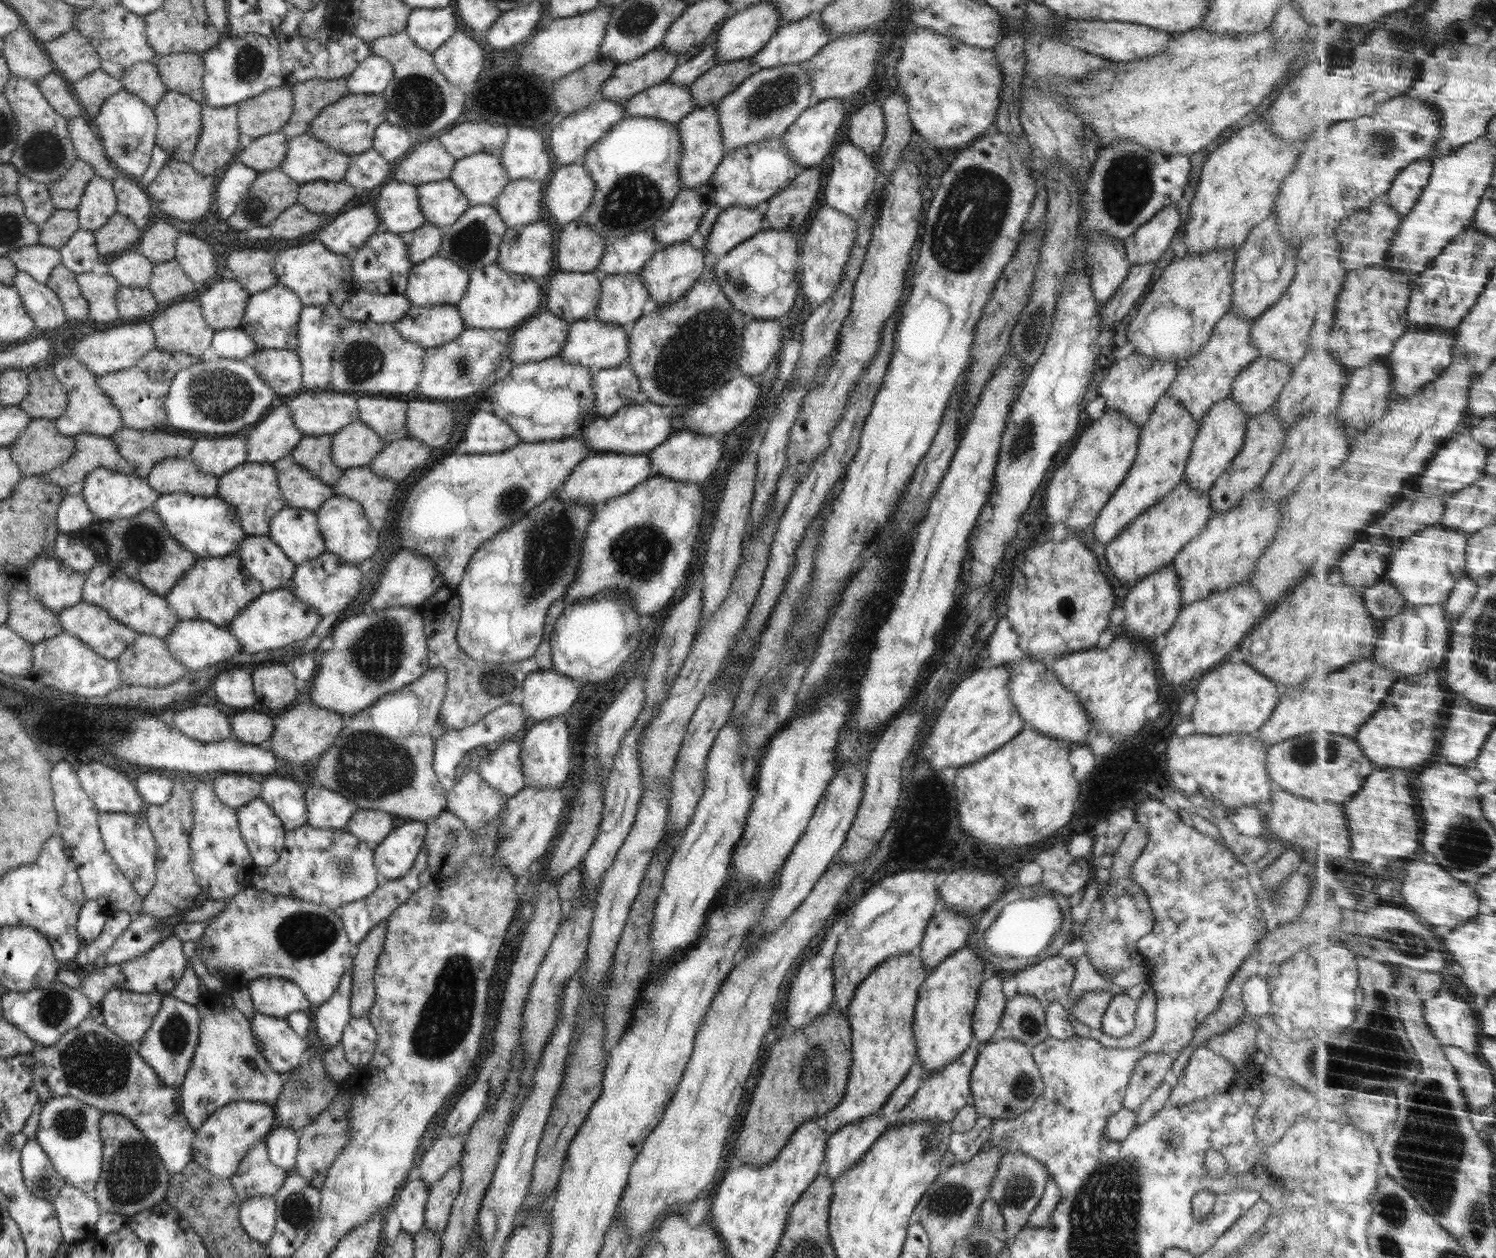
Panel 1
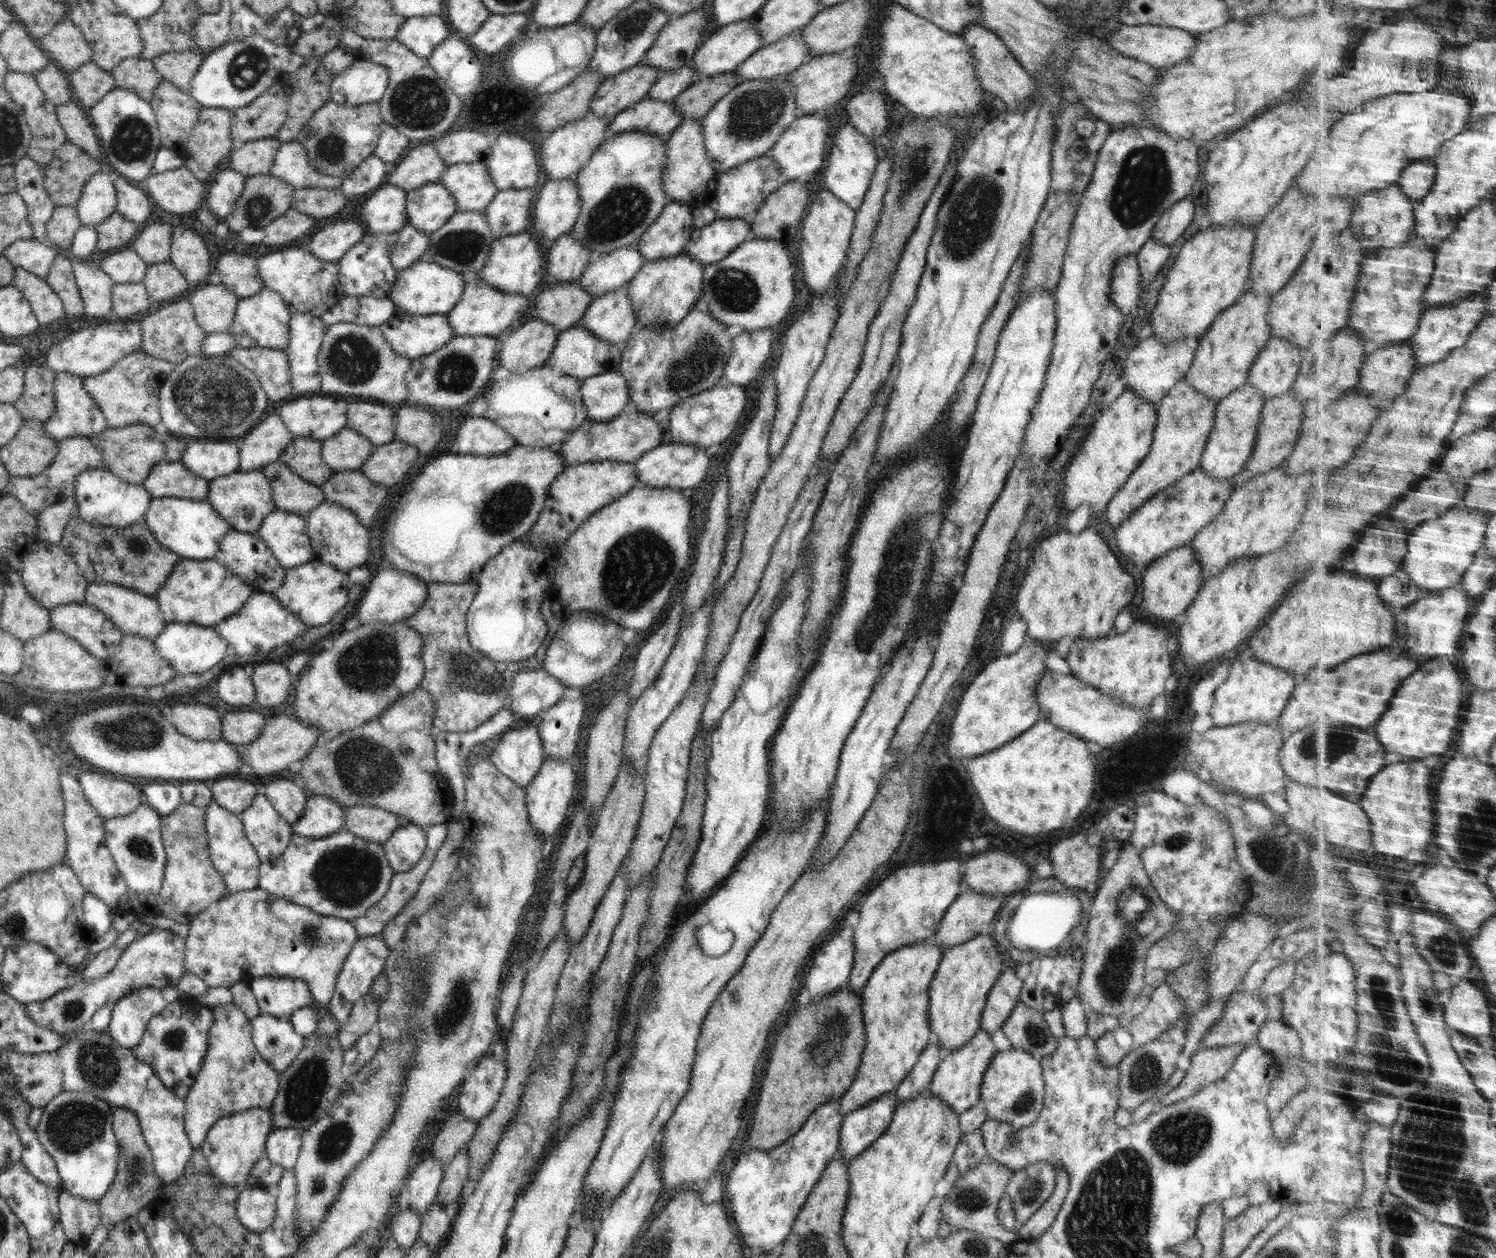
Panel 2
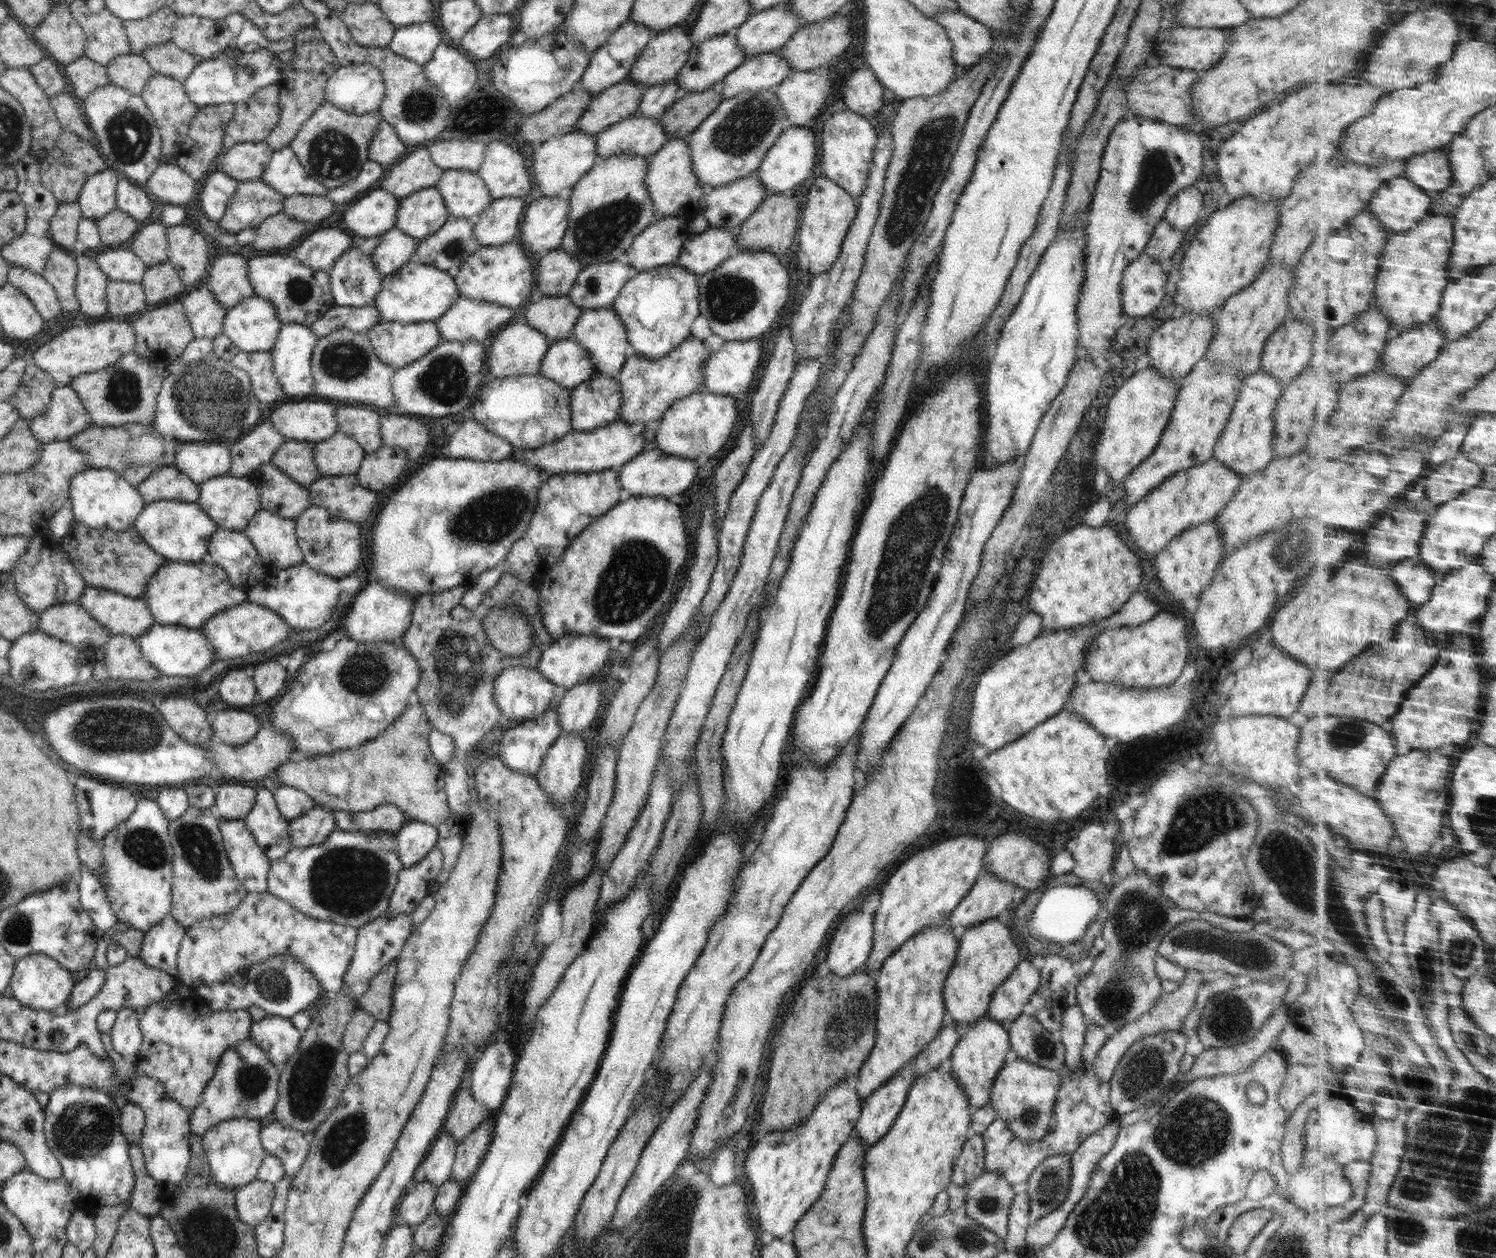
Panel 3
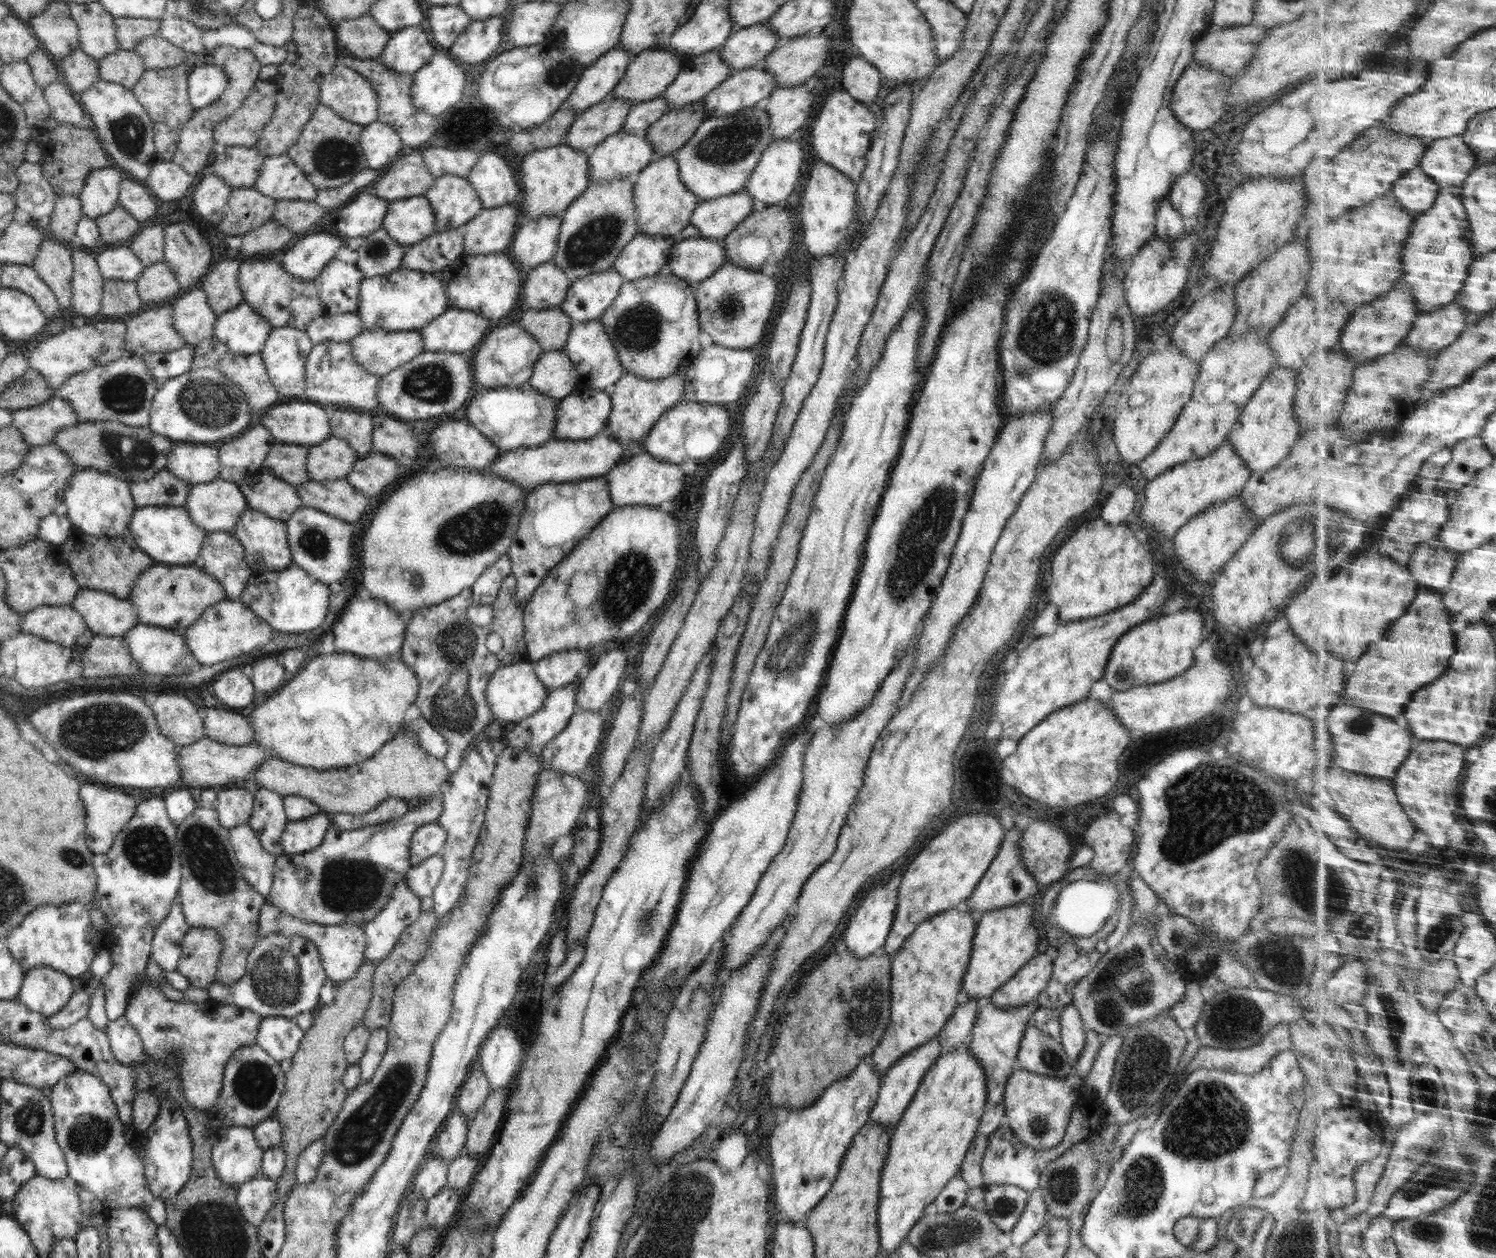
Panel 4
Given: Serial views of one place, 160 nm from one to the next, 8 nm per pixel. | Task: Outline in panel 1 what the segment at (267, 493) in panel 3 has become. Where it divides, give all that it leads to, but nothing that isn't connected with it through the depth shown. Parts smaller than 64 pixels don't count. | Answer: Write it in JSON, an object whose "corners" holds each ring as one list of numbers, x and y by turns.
{"corners":[[290,455,273,462,272,466,282,496,290,507,316,512,325,500,335,496,333,487,303,469]]}

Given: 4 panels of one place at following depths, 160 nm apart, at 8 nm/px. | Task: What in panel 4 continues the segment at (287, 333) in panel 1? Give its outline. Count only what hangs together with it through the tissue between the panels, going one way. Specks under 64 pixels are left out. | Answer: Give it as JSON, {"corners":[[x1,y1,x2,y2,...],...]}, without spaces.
{"corners":[[246,302,218,315,214,325,216,340,238,354,256,354,264,348,272,325]]}

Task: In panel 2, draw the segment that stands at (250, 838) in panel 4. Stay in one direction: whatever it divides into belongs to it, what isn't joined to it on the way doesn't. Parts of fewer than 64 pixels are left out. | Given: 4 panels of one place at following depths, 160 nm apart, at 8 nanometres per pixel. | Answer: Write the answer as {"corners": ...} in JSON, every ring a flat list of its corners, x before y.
{"corners":[[212,800,206,806,207,849,210,862,215,870,222,873,228,894,232,895,242,890,258,888,259,866,262,863,255,848,246,838,244,824,241,818,224,810,216,801]]}

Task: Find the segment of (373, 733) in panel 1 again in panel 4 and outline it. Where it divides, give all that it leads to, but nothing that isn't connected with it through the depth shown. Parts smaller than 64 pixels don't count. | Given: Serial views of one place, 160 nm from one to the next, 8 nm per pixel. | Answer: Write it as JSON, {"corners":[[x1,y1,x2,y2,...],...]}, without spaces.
{"corners":[[400,729,394,738,385,742,374,758,356,766,338,770,316,770,294,766,274,756,267,758,254,773,254,780,261,788,272,790,282,796,298,795,317,804,323,814,361,814,371,812,387,798,402,798,414,805,428,798,436,798,442,791,450,773,438,758,420,748,419,740,412,731]]}

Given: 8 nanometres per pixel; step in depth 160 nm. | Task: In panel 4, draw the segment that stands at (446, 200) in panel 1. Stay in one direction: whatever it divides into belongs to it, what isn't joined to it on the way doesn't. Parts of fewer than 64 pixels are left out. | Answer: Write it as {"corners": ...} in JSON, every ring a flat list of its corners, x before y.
{"corners":[[424,195,388,202,382,229,404,248,424,240,437,230,431,202]]}

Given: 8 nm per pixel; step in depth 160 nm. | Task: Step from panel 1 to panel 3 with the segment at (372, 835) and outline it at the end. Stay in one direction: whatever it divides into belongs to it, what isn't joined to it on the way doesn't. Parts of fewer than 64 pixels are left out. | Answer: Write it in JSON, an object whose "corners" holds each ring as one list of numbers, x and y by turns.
{"corners":[[381,804,366,812,332,811,336,829,360,833,398,833,408,822,407,816,396,805]]}

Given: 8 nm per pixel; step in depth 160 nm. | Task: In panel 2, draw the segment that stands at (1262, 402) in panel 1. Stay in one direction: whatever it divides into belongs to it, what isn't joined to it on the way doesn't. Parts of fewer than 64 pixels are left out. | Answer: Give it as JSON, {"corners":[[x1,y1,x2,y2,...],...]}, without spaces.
{"corners":[[1271,337,1249,368,1247,383,1257,388,1263,398,1276,398,1293,388,1298,376,1303,346]]}

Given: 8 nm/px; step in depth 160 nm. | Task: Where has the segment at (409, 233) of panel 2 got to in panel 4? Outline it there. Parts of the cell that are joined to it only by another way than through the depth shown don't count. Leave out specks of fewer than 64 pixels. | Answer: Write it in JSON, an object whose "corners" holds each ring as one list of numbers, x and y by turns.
{"corners":[[376,230,358,248,356,268,364,278,388,275,402,266,404,249,386,230]]}

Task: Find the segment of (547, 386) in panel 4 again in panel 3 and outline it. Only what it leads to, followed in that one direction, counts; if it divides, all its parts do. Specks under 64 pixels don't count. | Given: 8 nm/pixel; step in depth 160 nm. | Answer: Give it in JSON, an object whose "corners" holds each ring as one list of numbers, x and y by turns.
{"corners":[[573,338,560,339,550,344,539,374,571,390,593,374,591,354]]}

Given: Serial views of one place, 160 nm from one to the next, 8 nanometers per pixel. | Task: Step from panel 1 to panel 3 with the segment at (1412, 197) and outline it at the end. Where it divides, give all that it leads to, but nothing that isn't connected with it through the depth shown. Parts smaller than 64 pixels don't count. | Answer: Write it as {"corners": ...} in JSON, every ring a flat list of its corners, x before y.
{"corners":[[1448,145,1440,150,1418,154,1408,161,1404,176,1432,196,1436,192,1445,191,1455,181]]}

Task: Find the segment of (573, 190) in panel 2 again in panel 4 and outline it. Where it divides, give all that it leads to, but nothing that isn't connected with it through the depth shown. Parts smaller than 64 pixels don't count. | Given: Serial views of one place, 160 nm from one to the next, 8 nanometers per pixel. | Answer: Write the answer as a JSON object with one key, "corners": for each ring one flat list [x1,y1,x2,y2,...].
{"corners":[[546,215,520,226,507,250,518,266,542,266,552,260,559,241,561,218]]}

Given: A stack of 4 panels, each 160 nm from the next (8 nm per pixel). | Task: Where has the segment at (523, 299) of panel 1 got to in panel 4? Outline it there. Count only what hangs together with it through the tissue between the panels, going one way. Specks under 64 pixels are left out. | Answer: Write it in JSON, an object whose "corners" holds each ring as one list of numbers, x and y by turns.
{"corners":[[449,308,425,324,419,333,424,351,461,352,471,360,476,348,488,335,488,328,490,319,487,316]]}

